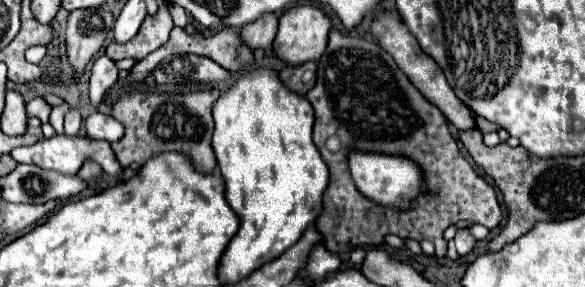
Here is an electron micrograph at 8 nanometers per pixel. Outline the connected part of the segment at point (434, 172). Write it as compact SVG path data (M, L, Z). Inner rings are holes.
M331 30L327 50L317 64L317 84L305 98L315 110L313 140L331 172L329 186L323 194L325 210L317 220L317 228L333 254L351 252L357 246L381 246L383 236L391 232L399 238L431 240L437 256L443 258L447 252L443 240L447 226L469 220L491 230L499 224L501 208L495 190L461 156L439 108L417 92L389 52L377 42ZM333 134L341 138L343 148L339 152L331 152L325 146L325 140ZM349 152L405 156L421 168L425 190L411 202L409 210L385 210L357 192L349 172Z

